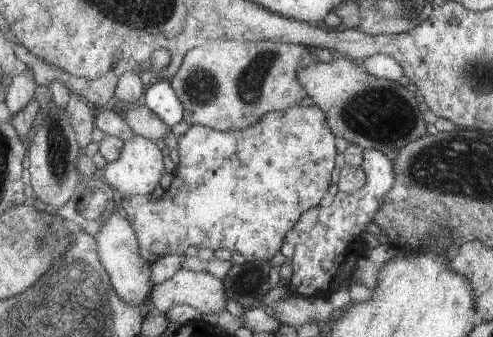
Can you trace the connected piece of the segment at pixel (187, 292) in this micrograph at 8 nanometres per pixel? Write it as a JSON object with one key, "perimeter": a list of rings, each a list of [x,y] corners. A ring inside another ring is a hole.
{"perimeter":[[[177,269],[167,280],[153,285],[147,298],[147,306],[155,307],[166,312],[174,305],[188,304],[201,315],[218,313],[226,306],[226,296],[223,290],[223,281],[205,271],[189,271]]]}

